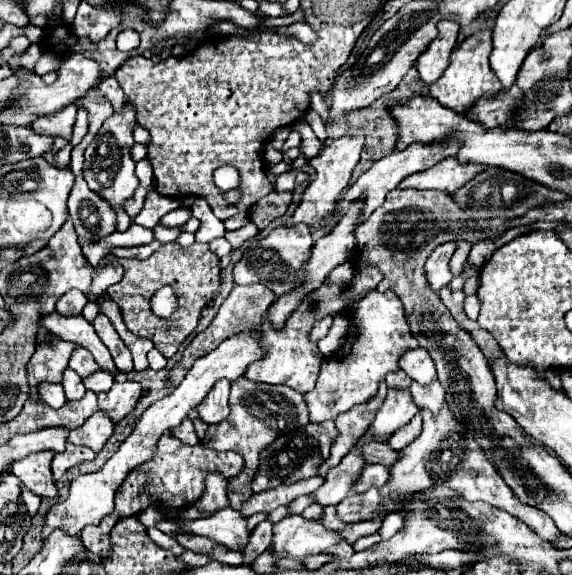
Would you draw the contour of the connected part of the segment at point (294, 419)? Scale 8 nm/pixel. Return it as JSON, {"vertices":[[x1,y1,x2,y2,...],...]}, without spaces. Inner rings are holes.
{"vertices":[[240,376,238,380,232,382,230,416,220,424,208,426,206,436,202,440,202,444,212,448,212,450,234,450,244,458,242,472,228,482,230,508,240,510,244,500,248,500,252,496,250,484,252,484,252,478,254,478,256,468,258,468,260,452,268,444,272,444,272,440,276,440,278,436,292,432,300,426,306,426,308,422,310,422,308,420,308,408,304,406,302,394,298,394,296,390,292,390,288,386,270,386,270,384,252,382,246,376]]}

